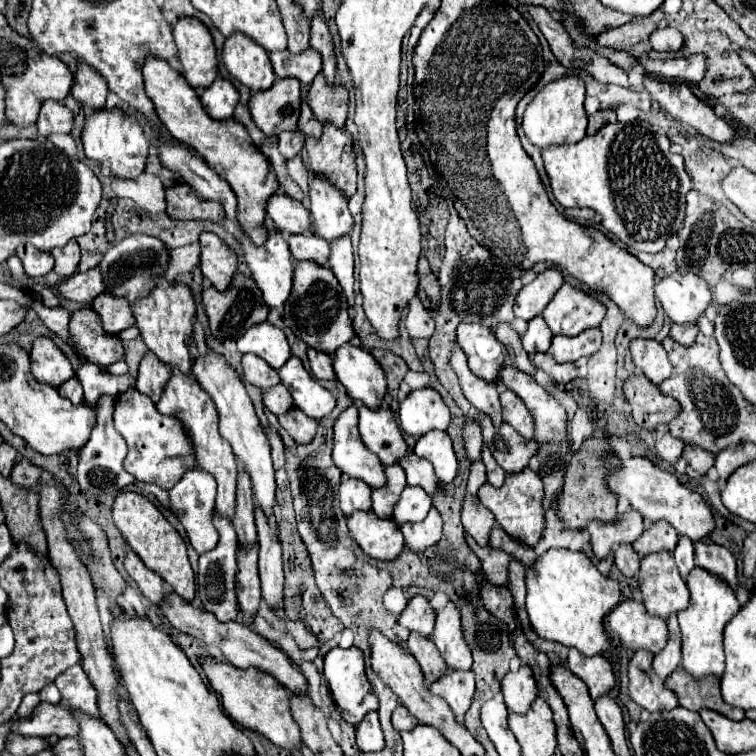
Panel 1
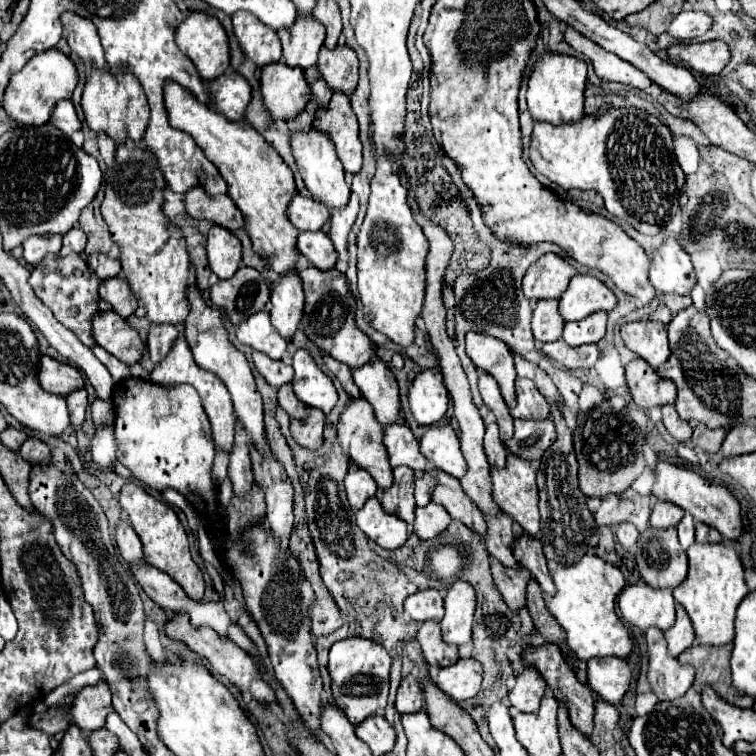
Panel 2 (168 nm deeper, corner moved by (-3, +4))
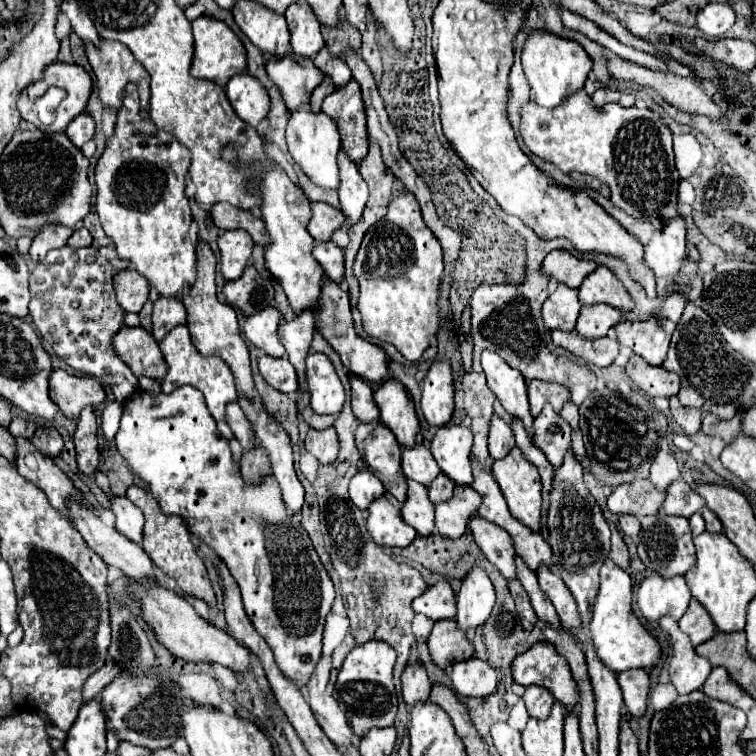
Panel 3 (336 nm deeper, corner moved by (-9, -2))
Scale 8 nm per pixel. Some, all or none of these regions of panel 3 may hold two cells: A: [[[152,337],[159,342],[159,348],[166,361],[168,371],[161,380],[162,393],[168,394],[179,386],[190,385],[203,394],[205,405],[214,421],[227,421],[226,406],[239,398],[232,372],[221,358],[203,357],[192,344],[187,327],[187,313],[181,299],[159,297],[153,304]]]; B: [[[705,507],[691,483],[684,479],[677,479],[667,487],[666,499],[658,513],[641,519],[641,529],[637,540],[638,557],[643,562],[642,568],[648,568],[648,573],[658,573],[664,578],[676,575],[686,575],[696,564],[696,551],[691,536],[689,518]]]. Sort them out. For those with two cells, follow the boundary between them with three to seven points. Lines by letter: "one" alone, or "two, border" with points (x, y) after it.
A: two, border (186, 325), (176, 326), (159, 343)
B: two, border (661, 509), (668, 515), (683, 516), (688, 519)

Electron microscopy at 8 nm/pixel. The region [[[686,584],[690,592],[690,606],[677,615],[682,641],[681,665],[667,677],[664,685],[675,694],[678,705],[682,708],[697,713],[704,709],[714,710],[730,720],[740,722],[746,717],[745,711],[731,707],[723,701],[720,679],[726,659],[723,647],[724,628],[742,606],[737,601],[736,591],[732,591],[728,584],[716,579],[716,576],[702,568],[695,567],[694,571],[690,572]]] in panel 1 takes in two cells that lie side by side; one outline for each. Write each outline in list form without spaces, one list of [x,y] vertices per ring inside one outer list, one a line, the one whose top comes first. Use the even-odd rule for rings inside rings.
[[[695,567],[686,584],[690,592],[690,606],[677,615],[682,641],[680,668],[691,675],[692,679],[721,679],[726,659],[723,647],[724,628],[742,606],[737,601],[736,591],[732,591],[728,584],[702,568]]]
[[[678,668],[664,681],[664,685],[677,697],[678,705],[692,712],[704,709],[714,710],[730,720],[744,720],[745,711],[734,708],[723,701],[720,692],[720,679],[692,679],[691,675]]]

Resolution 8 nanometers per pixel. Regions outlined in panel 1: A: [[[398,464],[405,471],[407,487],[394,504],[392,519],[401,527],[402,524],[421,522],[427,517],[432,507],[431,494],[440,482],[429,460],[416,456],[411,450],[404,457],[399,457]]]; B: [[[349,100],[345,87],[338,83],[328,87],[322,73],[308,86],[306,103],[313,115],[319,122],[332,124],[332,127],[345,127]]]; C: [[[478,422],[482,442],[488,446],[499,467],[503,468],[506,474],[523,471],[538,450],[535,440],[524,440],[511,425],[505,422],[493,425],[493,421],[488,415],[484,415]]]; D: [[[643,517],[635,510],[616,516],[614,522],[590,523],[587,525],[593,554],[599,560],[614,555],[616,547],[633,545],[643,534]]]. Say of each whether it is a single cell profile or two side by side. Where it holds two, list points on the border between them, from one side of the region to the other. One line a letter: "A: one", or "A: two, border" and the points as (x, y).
A: two, border (407, 485), (418, 485), (430, 495)
B: one
C: one
D: one

